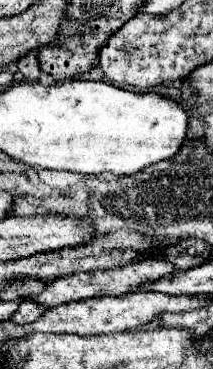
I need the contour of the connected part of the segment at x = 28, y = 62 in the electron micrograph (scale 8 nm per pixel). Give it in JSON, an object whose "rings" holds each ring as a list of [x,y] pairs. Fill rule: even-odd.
{"rings":[[[29,52],[27,56],[23,56],[19,62],[17,62],[17,70],[25,76],[25,80],[39,80],[41,76],[41,68],[39,68],[39,60],[35,56],[35,52]]]}

